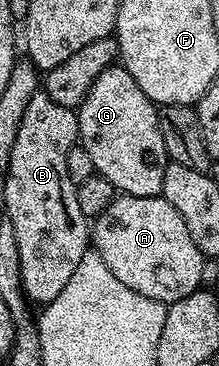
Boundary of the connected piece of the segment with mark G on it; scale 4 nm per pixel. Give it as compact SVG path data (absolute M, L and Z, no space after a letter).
M118 63L107 65L100 75L96 75L96 83L92 83L88 95L76 110L80 143L92 158L95 174L108 179L108 183L112 183L119 194L157 197L162 192L168 154L158 122L158 110L159 106L150 101L144 91L140 91L140 83L136 83L128 70Z

